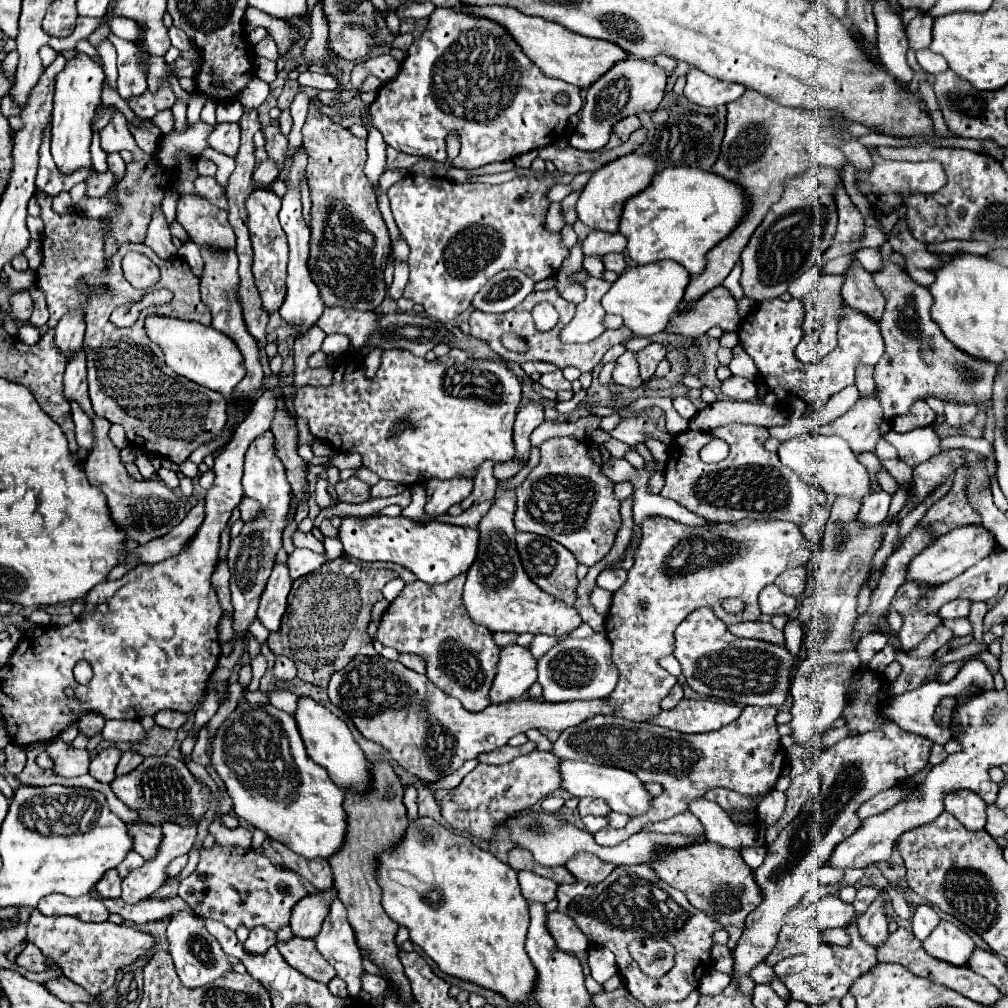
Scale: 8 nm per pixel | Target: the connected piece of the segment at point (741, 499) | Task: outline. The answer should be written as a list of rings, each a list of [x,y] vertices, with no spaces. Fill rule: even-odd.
[[[725,424],[723,428],[717,428],[715,432],[695,432],[685,430],[677,436],[673,436],[669,444],[669,462],[665,466],[665,486],[661,490],[661,496],[675,500],[677,504],[685,506],[687,510],[711,520],[711,522],[737,522],[743,518],[765,518],[765,520],[789,520],[797,524],[803,530],[803,536],[817,546],[821,542],[821,534],[825,528],[825,522],[829,518],[829,512],[825,508],[825,494],[811,492],[811,488],[791,472],[791,468],[783,466],[777,452],[765,450],[765,440],[769,438],[769,432],[759,426],[749,424]],[[713,438],[721,438],[729,444],[729,456],[717,464],[705,464],[699,458],[699,450],[711,442]]]

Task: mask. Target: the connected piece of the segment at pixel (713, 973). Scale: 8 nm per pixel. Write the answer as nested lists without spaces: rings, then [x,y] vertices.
[[[709,970],[709,972],[703,976],[703,980],[701,980],[701,984],[699,984],[699,990],[701,990],[703,994],[717,994],[717,992],[721,992],[723,988],[727,988],[729,982],[731,982],[731,976],[729,976],[729,974],[723,974],[723,972],[717,972],[717,970]]]

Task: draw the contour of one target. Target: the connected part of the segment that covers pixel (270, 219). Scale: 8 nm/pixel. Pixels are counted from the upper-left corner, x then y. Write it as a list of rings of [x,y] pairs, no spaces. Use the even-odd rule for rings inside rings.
[[[253,190],[247,198],[247,218],[249,218],[249,232],[251,232],[251,244],[253,244],[253,278],[255,286],[261,296],[263,310],[277,312],[279,304],[283,304],[285,296],[285,278],[287,278],[287,236],[279,224],[279,208],[281,198],[271,190]]]

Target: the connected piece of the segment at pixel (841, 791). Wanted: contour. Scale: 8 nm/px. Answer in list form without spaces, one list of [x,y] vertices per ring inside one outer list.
[[[885,724],[883,728],[865,734],[847,736],[819,754],[815,762],[815,768],[821,774],[819,794],[809,800],[801,814],[779,834],[775,844],[769,846],[765,862],[755,870],[755,880],[763,890],[763,902],[747,916],[743,936],[733,952],[735,980],[743,994],[753,994],[755,982],[749,978],[749,970],[763,962],[775,948],[787,910],[799,904],[799,900],[815,886],[815,876],[827,862],[827,856],[835,850],[835,844],[841,844],[855,828],[859,828],[861,820],[855,816],[859,804],[921,772],[929,764],[931,748],[933,742],[929,738],[905,732],[897,724]]]

